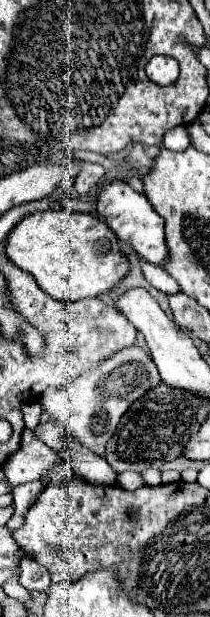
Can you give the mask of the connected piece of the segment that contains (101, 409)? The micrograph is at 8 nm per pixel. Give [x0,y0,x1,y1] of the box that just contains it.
[40,347,160,457]

